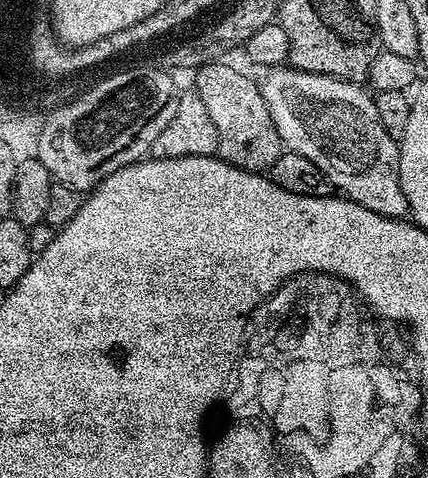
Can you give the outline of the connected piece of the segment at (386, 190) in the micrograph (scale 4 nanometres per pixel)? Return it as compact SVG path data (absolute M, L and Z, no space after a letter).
M290 64L268 69L264 74L267 75L261 78L261 89L265 108L273 118L273 128L277 128L277 136L284 147L290 153L305 156L309 164L323 173L328 187L335 189L336 186L339 189L336 191L342 197L386 218L406 219L409 211L399 179L399 143L396 138L389 136L389 132L385 132L377 116L374 97L366 89L363 91L362 85L333 76L296 70Z

